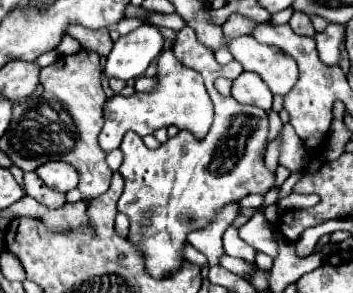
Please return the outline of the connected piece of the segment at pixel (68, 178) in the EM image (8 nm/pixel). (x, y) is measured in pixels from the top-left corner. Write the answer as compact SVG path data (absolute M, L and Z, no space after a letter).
M46 162L44 166L36 168L36 174L44 180L48 188L54 188L58 192L68 192L78 186L76 168L68 166L66 162Z

